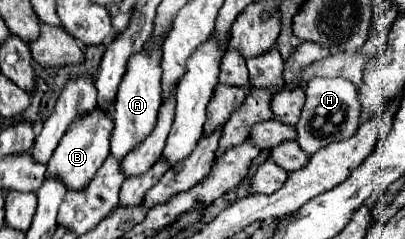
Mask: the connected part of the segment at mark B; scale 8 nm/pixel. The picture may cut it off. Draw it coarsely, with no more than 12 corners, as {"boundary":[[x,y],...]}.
{"boundary":[[112,117],[76,121],[46,165],[46,179],[82,191],[108,157]]}

